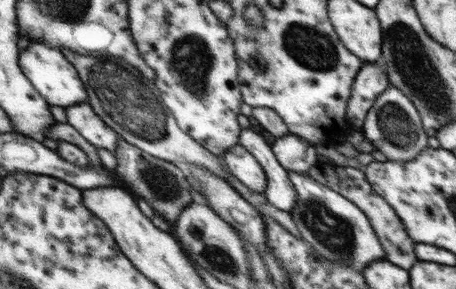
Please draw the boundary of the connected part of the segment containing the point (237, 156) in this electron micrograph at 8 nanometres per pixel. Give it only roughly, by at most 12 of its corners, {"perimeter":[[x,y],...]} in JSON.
{"perimeter":[[238,144],[223,156],[229,171],[253,192],[264,193],[262,165]]}

